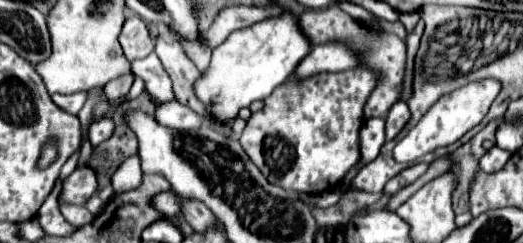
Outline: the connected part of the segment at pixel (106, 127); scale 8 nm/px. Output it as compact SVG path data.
M102 118L102 120L98 120L98 122L94 122L92 124L92 128L90 128L90 144L96 148L98 144L102 144L104 140L108 140L108 138L112 138L114 136L114 120L110 120L110 118Z

